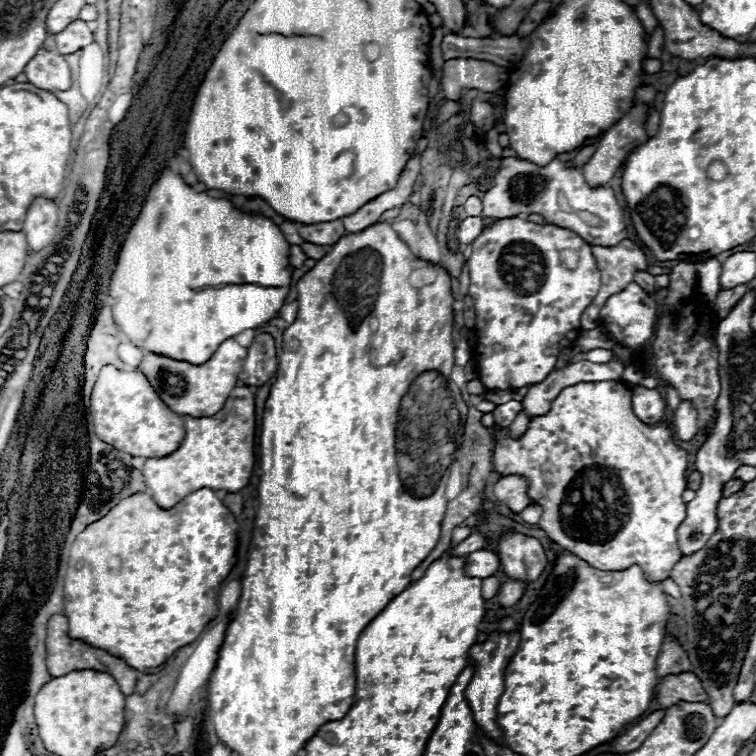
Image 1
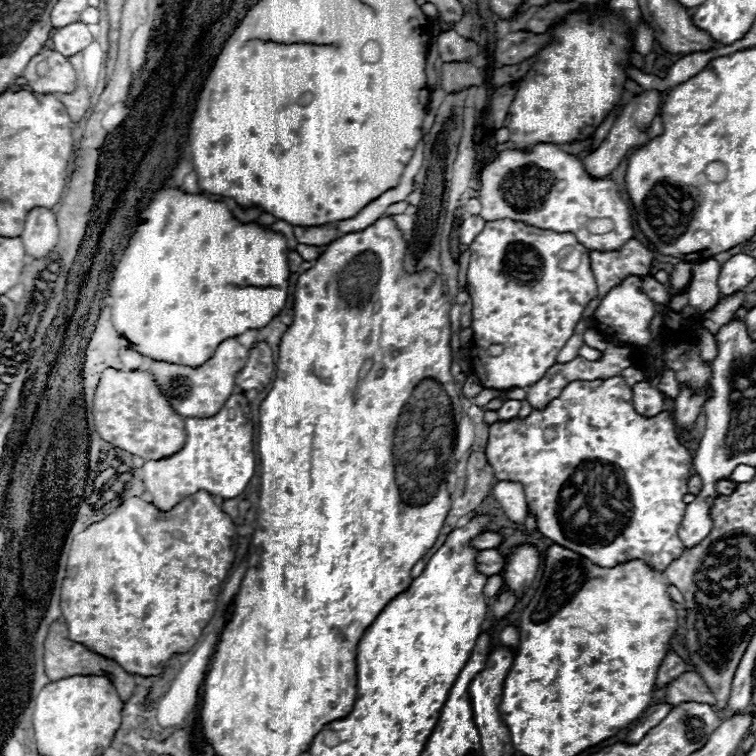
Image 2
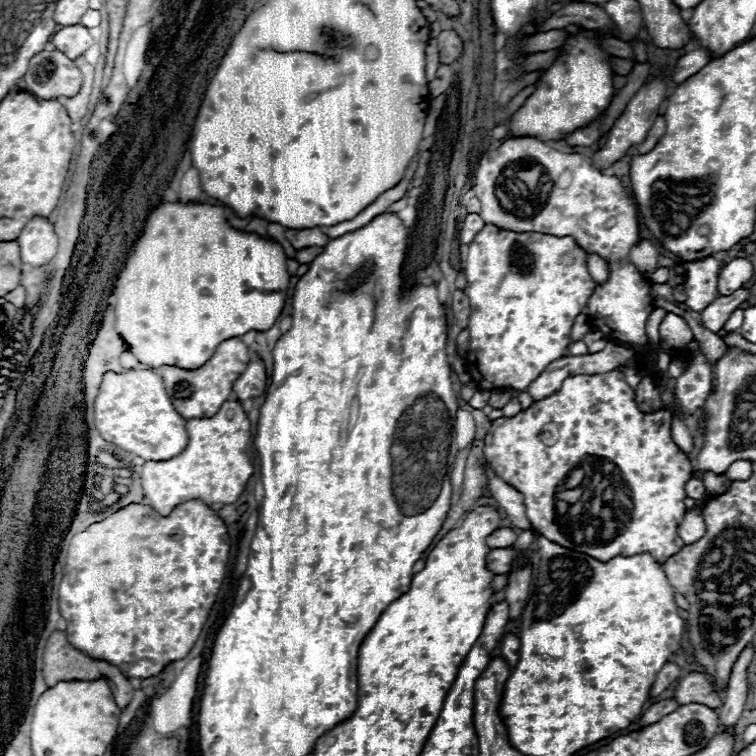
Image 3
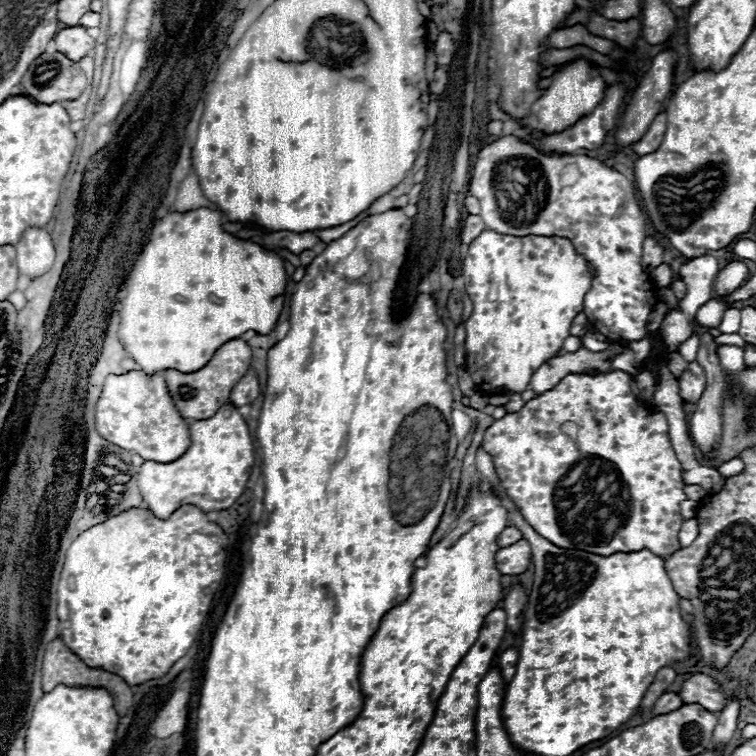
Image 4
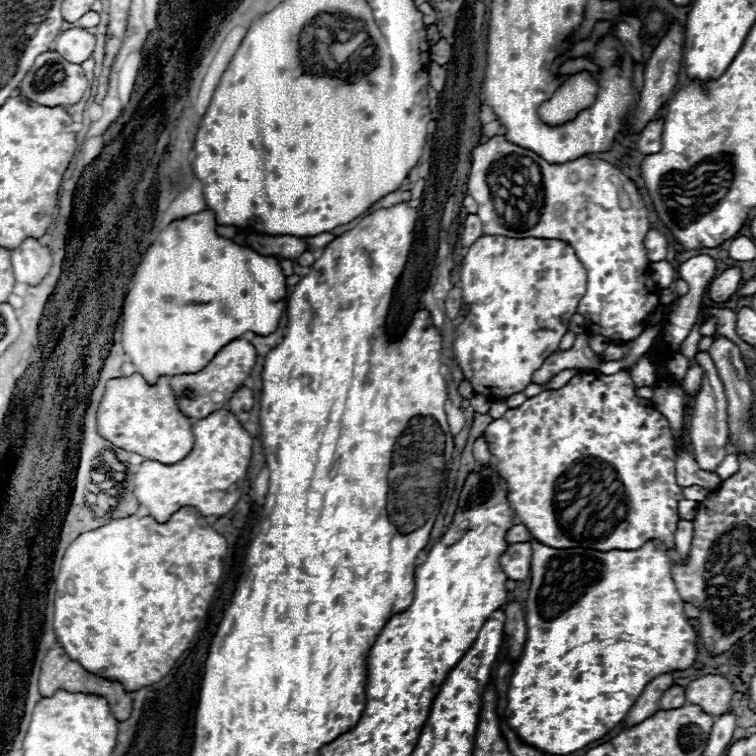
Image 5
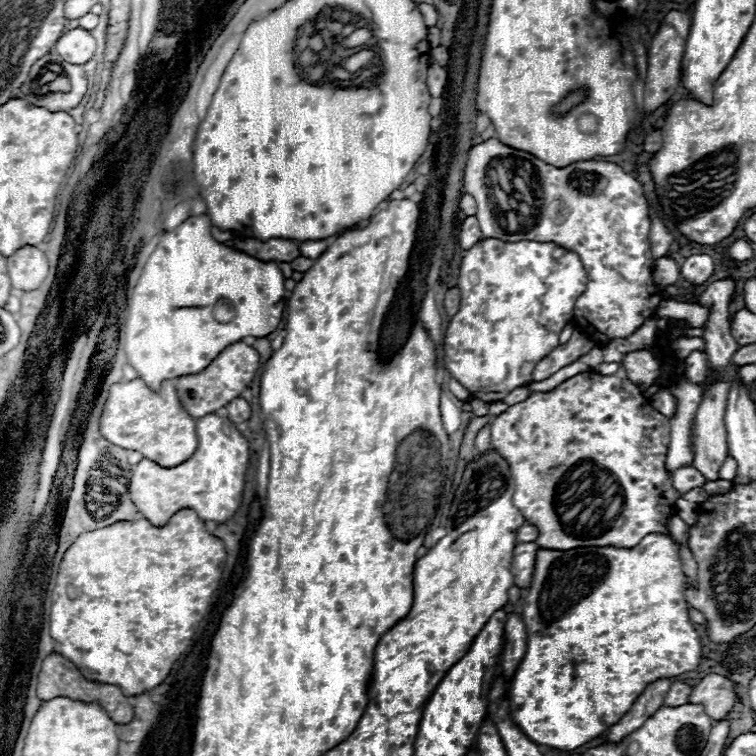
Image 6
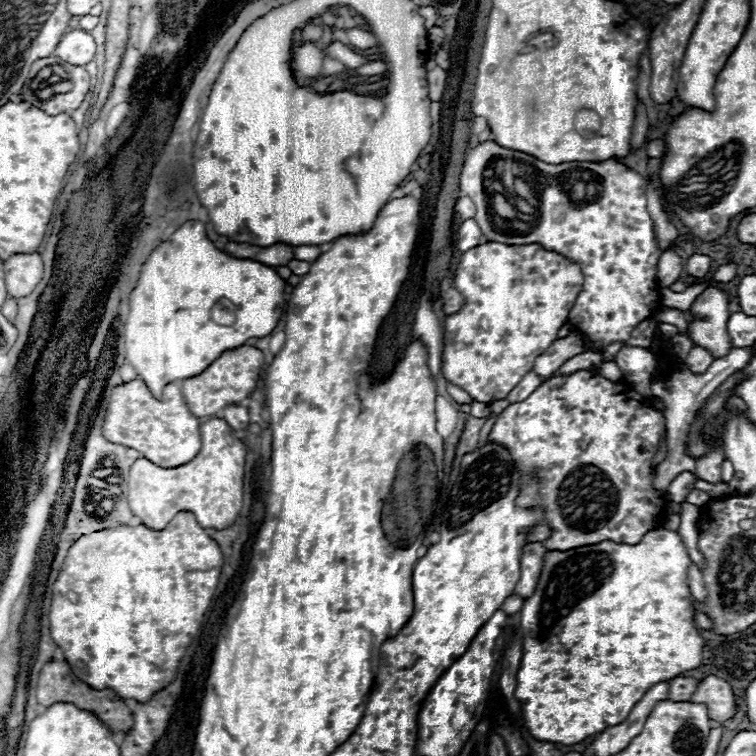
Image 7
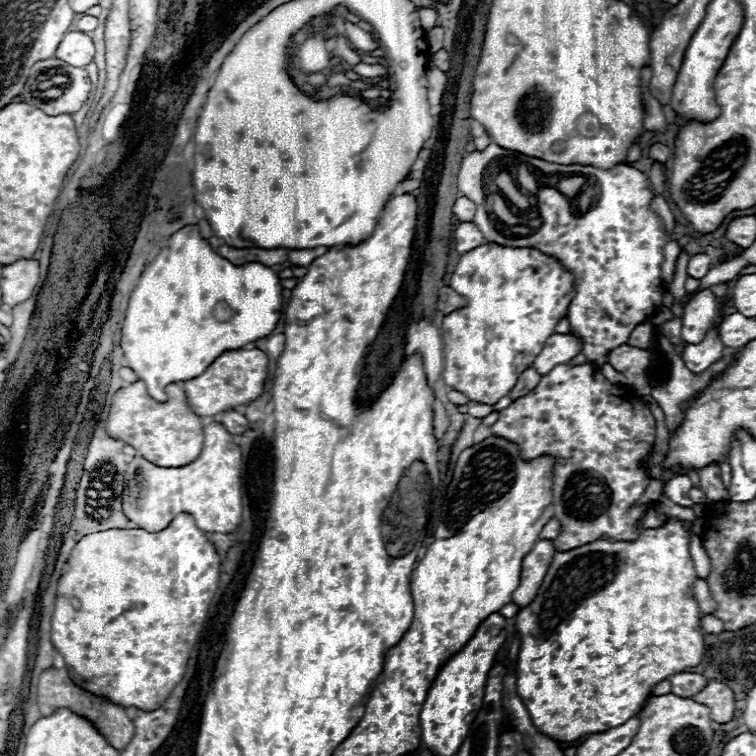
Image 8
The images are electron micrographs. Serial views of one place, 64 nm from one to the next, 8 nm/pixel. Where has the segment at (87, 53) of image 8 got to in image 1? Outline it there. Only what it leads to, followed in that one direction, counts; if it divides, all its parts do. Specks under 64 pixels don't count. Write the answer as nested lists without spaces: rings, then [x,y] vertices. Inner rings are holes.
[[[74,20],[70,26],[56,34],[56,48],[60,54],[76,52],[78,48],[84,48],[92,42],[92,32],[84,20]]]

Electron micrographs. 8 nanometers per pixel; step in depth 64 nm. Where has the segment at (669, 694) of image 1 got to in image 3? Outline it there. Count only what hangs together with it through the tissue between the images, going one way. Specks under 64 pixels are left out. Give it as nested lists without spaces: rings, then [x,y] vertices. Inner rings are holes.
[[[690,672],[686,674],[678,686],[674,688],[674,696],[672,696],[678,704],[690,704],[690,702],[698,702],[704,704],[708,708],[720,708],[722,700],[718,696],[718,692],[714,692],[714,686],[710,684],[710,680],[700,674],[700,672]]]

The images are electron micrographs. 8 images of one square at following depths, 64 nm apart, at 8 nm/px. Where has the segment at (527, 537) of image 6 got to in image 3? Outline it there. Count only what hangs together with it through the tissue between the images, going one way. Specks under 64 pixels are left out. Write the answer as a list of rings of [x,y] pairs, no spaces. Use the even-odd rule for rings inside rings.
[[[500,528],[496,532],[492,532],[488,538],[486,538],[486,544],[490,548],[506,548],[510,544],[516,542],[516,530],[510,530],[510,528]]]

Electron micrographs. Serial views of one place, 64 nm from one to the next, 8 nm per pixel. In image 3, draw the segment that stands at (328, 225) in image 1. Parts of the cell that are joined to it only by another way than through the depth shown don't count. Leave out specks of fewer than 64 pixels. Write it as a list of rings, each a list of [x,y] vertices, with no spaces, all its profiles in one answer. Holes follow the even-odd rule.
[[[304,228],[304,230],[286,230],[286,238],[292,242],[294,248],[308,248],[308,246],[326,246],[330,238],[320,228]]]

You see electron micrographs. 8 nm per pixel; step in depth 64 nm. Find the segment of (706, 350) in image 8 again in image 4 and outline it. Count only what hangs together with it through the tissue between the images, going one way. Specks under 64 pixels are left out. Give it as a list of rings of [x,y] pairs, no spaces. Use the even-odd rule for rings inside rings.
[[[690,362],[688,368],[678,378],[678,394],[684,402],[696,404],[706,388],[706,374],[698,362]]]

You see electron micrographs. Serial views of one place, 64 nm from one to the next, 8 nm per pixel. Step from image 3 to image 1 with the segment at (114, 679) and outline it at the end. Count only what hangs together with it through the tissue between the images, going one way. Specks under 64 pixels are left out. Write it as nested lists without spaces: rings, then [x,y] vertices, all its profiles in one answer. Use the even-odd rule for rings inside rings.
[[[54,614],[50,616],[48,620],[48,638],[46,638],[46,666],[48,666],[48,672],[52,676],[64,676],[66,672],[72,672],[72,670],[82,670],[82,668],[94,668],[94,670],[100,670],[100,672],[110,672],[116,680],[118,680],[118,686],[122,688],[122,692],[128,696],[134,692],[134,686],[136,686],[136,680],[138,680],[138,670],[134,670],[132,666],[128,666],[122,658],[118,656],[112,656],[110,652],[102,650],[102,648],[94,648],[82,640],[76,640],[76,638],[70,638],[68,636],[68,618],[64,614]]]

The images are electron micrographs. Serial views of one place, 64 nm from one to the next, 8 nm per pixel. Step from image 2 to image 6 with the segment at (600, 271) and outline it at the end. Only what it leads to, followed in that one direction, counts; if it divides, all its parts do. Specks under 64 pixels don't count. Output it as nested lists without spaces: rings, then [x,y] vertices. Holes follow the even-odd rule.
[[[652,220],[652,228],[650,228],[650,234],[648,234],[648,240],[650,240],[650,248],[652,248],[652,254],[654,258],[662,258],[668,254],[670,250],[670,244],[672,244],[672,234],[668,232],[668,228],[662,224],[662,220]]]

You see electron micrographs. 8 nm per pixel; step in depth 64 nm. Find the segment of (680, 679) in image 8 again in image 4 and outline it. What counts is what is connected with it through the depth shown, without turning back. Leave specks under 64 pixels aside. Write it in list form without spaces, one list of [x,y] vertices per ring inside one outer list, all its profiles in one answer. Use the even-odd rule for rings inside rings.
[[[666,692],[666,694],[662,694],[662,696],[658,698],[658,702],[654,704],[650,716],[658,716],[658,714],[666,714],[666,712],[678,710],[682,704],[684,704],[684,702],[680,700],[678,694],[674,694],[674,692]]]

